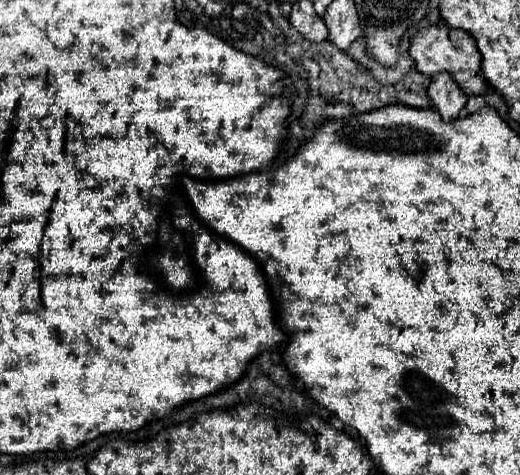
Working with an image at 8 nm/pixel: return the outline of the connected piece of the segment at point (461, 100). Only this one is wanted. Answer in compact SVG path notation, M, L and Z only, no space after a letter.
M438 73L432 77L428 85L428 97L444 121L454 121L468 99L450 73Z

